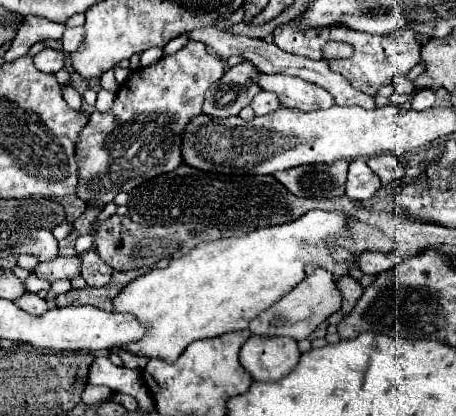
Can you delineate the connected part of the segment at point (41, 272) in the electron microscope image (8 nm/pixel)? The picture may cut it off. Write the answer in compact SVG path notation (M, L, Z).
M73 255L73 257L55 257L53 261L39 263L33 271L39 279L45 279L49 283L53 283L57 279L73 279L73 277L79 277L81 261L79 261L77 255Z

